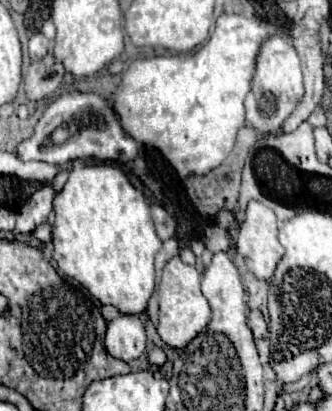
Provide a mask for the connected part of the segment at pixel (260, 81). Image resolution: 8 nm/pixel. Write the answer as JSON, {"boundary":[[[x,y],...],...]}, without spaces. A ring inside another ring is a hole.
{"boundary":[[[273,36],[265,42],[265,46],[261,48],[261,54],[257,58],[253,90],[245,100],[247,126],[259,130],[265,136],[279,132],[283,122],[287,120],[287,116],[301,102],[301,98],[303,98],[303,72],[301,72],[299,56],[291,44],[287,44],[279,36]]]}

